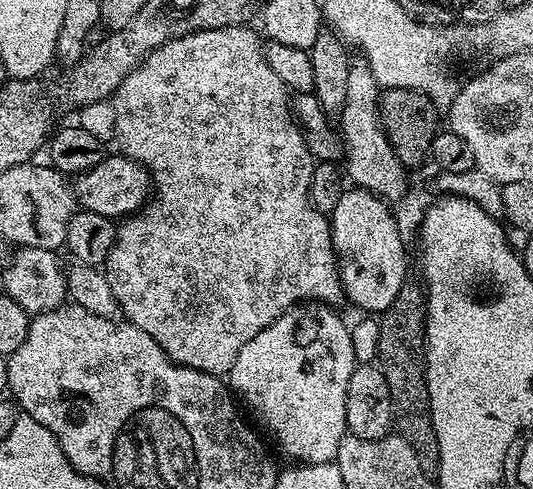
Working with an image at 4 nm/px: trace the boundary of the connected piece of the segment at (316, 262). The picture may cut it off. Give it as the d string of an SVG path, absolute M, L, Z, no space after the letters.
M245 24L221 25L219 29L201 29L164 43L139 61L138 67L128 74L124 83L120 83L112 98L114 132L116 141L122 144L121 152L133 161L139 161L152 178L152 196L148 204L144 211L125 218L118 225L116 243L106 260L104 272L112 287L112 295L122 309L122 317L131 325L140 327L140 331L148 331L148 335L160 343L162 350L176 364L215 375L229 374L236 355L240 355L240 347L244 347L248 339L260 335L264 327L268 327L281 313L287 313L294 305L314 302L334 307L344 297L334 244L330 239L330 222L327 214L314 209L310 204L310 184L316 158L306 146L306 138L292 116L292 101L286 85L280 83L264 59L264 45L261 40L258 42L259 34L246 28L250 27Z

